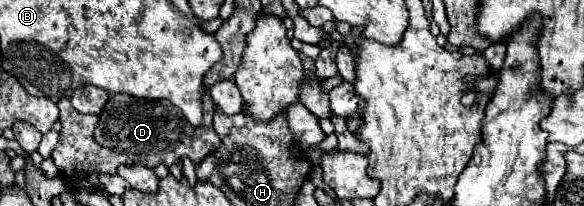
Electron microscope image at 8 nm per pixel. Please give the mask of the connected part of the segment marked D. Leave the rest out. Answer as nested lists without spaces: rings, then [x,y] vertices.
[[[202,92],[204,104],[204,122],[200,128],[188,124],[180,110],[176,110],[170,100],[138,100],[126,94],[112,94],[98,116],[98,124],[94,130],[94,140],[110,150],[126,154],[132,162],[142,162],[148,168],[154,168],[158,162],[166,166],[176,164],[182,156],[188,156],[194,164],[202,162],[210,152],[220,146],[220,138],[212,128],[214,102],[210,100],[210,92]]]

